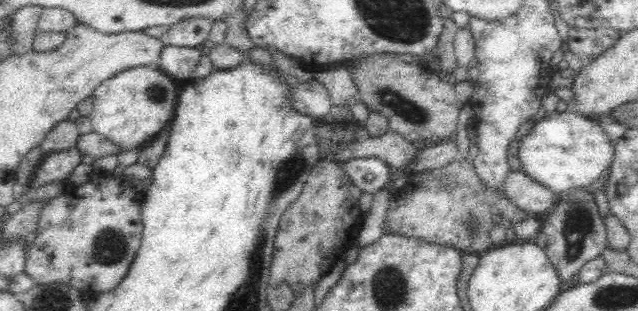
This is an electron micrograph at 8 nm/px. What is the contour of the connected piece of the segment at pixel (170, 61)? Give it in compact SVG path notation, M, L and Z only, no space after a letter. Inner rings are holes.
M165 45L156 67L173 79L189 79L205 51L202 47Z

